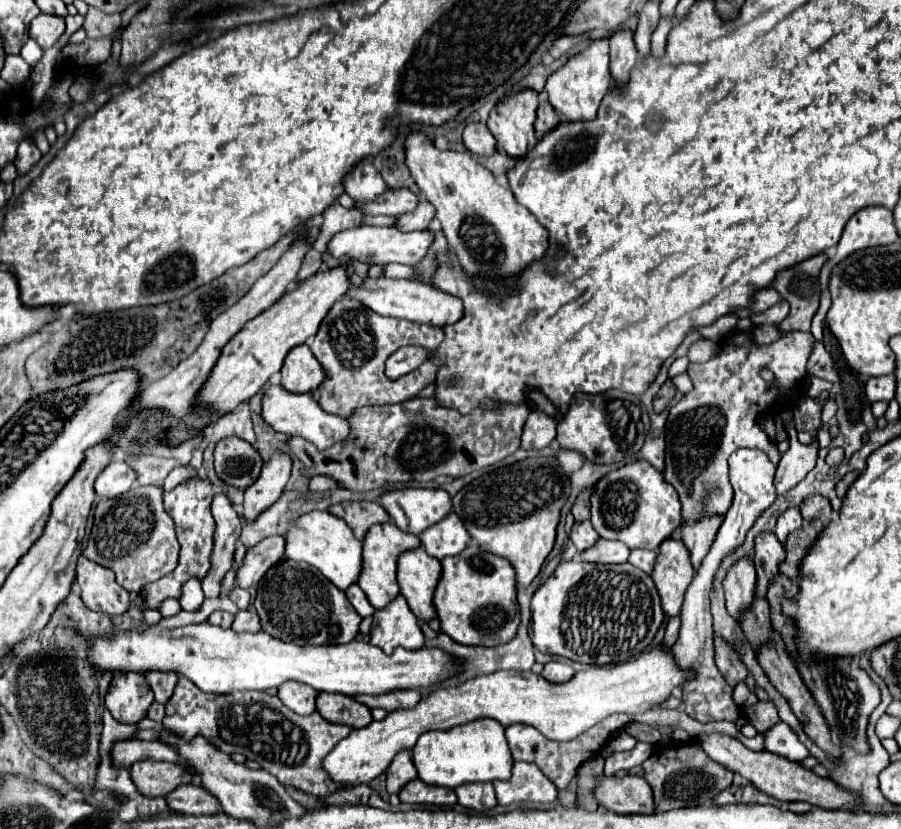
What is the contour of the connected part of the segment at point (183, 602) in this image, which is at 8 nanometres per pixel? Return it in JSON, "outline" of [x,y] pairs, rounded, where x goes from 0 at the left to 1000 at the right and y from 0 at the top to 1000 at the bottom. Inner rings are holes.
{"outline":[[[212,697],[202,708],[199,727],[203,736],[215,738],[223,732],[226,723],[222,701],[219,697]]]}

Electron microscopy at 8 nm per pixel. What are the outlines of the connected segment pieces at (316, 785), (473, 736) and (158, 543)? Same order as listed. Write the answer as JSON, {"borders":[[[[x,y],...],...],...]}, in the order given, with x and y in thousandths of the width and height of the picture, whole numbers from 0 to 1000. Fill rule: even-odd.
{"borders":[[[[199,818],[192,840],[183,849],[181,878],[192,885],[201,885],[205,893],[225,888],[254,910],[272,910],[274,917],[287,919],[287,924],[303,934],[314,948],[325,948],[350,960],[363,960],[378,953],[376,948],[370,948],[370,943],[365,943],[365,934],[356,929],[356,914],[361,914],[361,910],[365,910],[365,905],[370,905],[370,900],[392,881],[383,873],[363,871],[354,859],[343,864],[325,861],[325,856],[314,852],[307,840],[299,840],[294,835],[272,832],[243,840],[228,837],[208,818]]],[[[532,866],[498,881],[481,881],[465,888],[458,907],[458,919],[465,938],[478,948],[507,951],[518,943],[565,941],[569,914],[560,893],[560,878],[545,866]]],[[[154,586],[125,603],[110,603],[105,610],[105,630],[92,671],[123,685],[130,704],[152,717],[161,704],[181,697],[196,683],[199,654],[194,649],[192,625],[181,610],[181,591],[174,586]]]]}

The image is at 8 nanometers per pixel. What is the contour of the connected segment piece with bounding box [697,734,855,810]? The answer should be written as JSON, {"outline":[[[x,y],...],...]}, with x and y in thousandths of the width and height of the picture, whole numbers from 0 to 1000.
{"outline":[[[776,885],[778,900],[787,914],[791,914],[796,922],[822,934],[829,938],[836,948],[840,948],[845,955],[869,965],[869,967],[880,967],[880,965],[891,965],[902,972],[916,975],[916,977],[931,977],[931,975],[945,975],[947,972],[947,958],[936,953],[933,948],[925,946],[918,938],[905,936],[900,929],[893,929],[889,922],[878,919],[873,914],[867,914],[856,907],[836,907],[829,900],[825,900],[818,890],[805,888],[805,885]]]}

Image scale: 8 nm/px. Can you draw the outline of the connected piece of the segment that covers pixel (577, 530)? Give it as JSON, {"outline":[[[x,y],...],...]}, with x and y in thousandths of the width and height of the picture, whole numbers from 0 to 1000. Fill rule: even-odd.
{"outline":[[[647,627],[647,630],[638,630],[636,632],[636,637],[632,642],[632,649],[640,659],[640,663],[647,666],[647,663],[651,663],[654,659],[658,659],[663,654],[665,644],[658,639],[654,627]]]}

